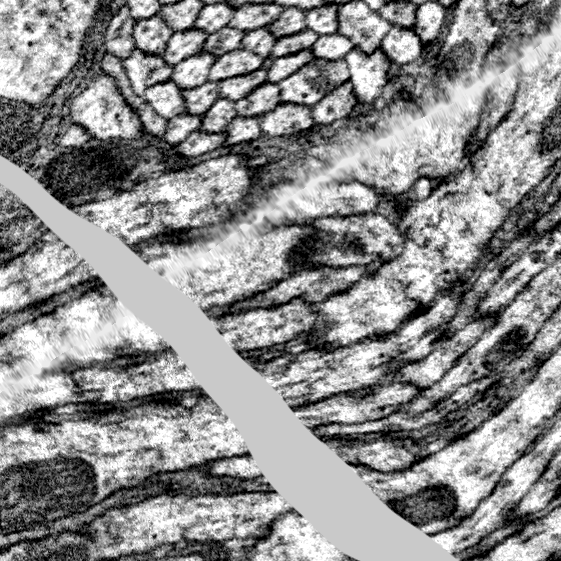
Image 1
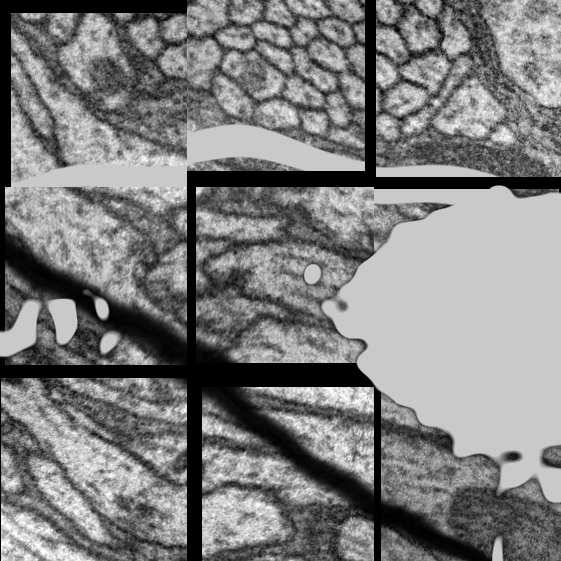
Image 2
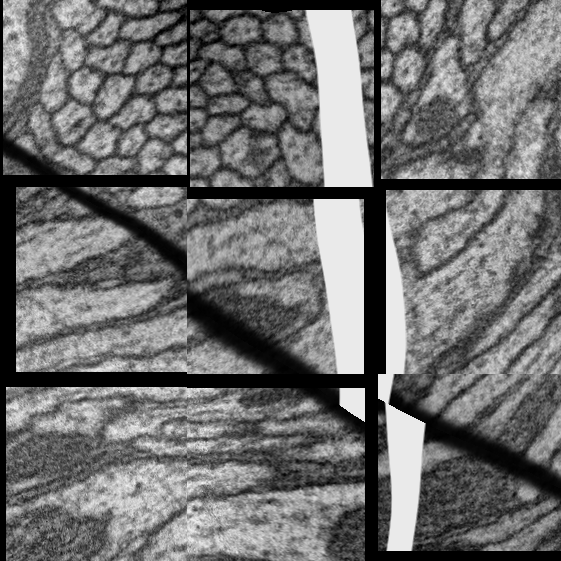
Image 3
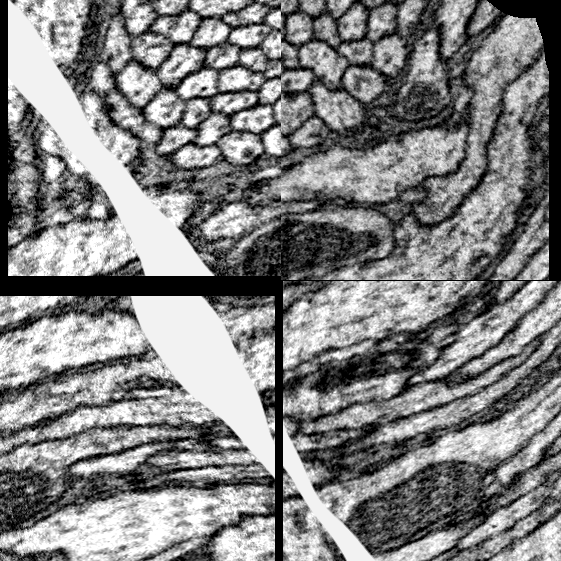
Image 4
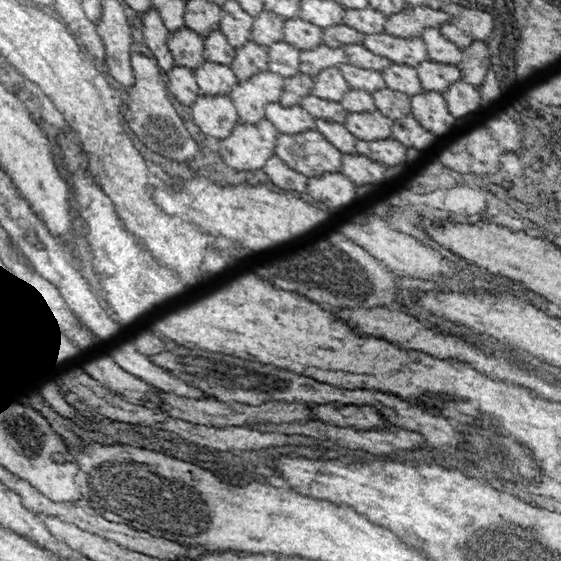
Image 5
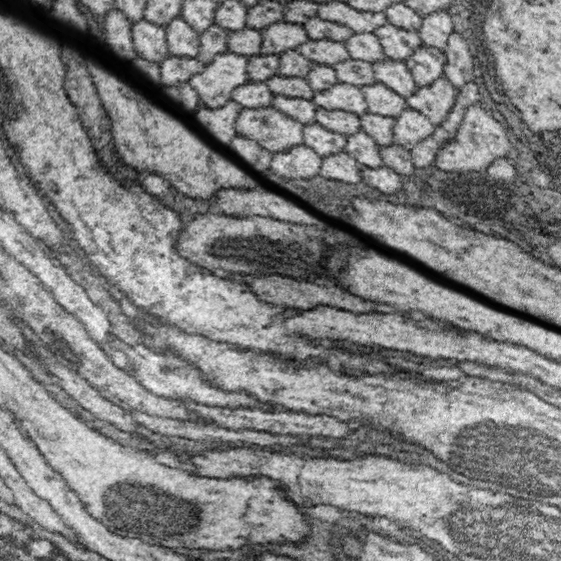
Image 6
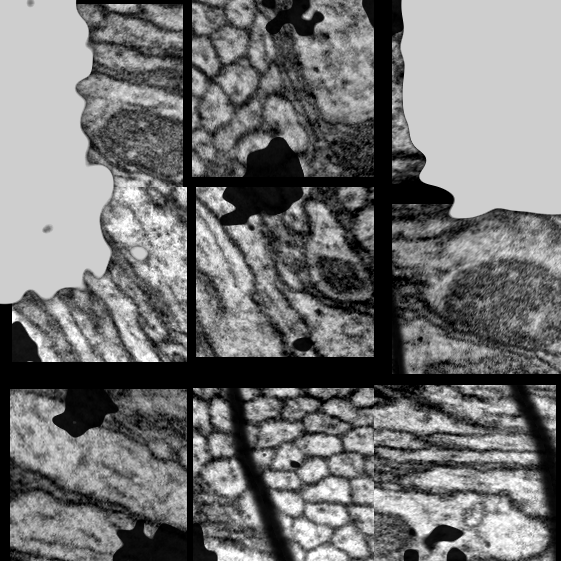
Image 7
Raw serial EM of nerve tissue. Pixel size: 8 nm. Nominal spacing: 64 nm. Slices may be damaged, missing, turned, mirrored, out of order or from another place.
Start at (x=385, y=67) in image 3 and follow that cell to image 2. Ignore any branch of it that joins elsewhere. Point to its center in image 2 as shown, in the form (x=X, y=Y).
(x=179, y=27)

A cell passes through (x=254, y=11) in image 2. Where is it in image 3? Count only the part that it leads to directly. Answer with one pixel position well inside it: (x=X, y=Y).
(x=252, y=87)

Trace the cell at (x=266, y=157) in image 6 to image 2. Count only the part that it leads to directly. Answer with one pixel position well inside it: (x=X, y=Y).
(x=231, y=100)

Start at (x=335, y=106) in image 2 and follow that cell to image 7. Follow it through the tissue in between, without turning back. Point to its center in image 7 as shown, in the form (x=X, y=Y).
(x=346, y=538)

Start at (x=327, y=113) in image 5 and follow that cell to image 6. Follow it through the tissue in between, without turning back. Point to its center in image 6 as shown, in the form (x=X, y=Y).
(x=291, y=87)

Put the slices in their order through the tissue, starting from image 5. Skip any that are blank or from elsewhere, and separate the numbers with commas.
5, 3, 4, 7, 6, 1, 2

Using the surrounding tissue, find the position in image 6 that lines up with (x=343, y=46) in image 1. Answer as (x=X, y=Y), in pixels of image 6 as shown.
(x=236, y=94)

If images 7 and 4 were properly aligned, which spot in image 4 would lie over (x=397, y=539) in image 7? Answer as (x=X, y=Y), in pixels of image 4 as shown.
(x=364, y=530)

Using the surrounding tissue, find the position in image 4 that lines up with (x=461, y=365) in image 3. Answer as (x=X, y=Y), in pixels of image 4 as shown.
(x=458, y=327)

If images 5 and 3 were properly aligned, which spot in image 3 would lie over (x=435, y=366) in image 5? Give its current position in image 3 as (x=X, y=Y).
(x=109, y=364)

